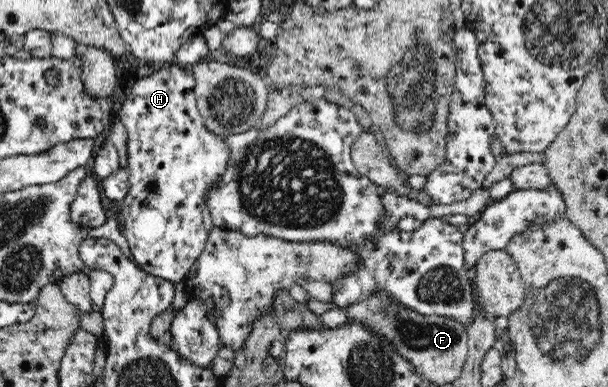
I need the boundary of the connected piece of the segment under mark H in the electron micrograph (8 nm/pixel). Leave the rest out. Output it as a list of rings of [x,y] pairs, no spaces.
[[[177,63],[159,66],[147,76],[136,79],[116,116],[128,131],[130,191],[122,202],[122,224],[133,260],[142,270],[173,283],[190,272],[205,250],[210,232],[215,227],[208,207],[210,191],[222,183],[232,157],[228,139],[206,128],[197,108],[194,88],[195,79],[189,68]]]

